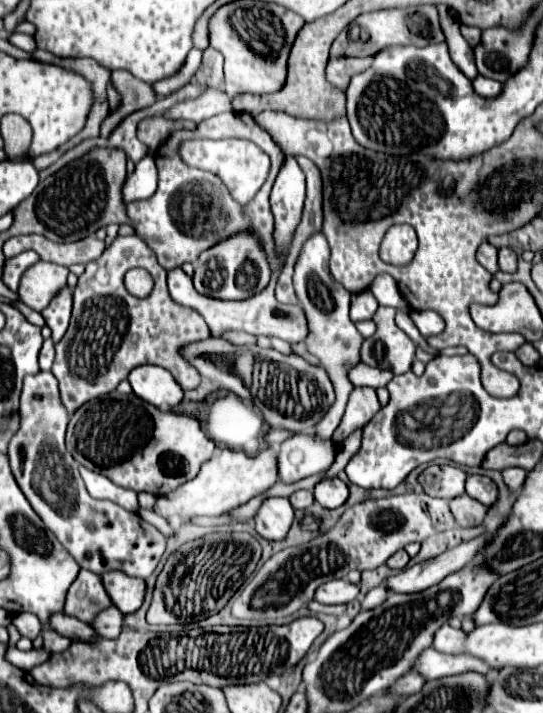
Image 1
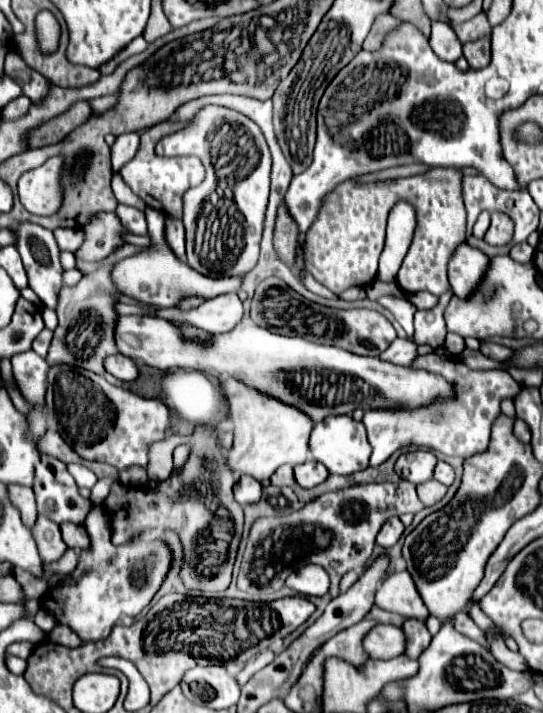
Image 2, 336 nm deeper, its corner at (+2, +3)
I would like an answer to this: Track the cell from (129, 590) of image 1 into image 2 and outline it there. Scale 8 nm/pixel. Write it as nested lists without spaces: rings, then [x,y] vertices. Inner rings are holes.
[[[63,522],[61,526],[61,536],[63,536],[63,542],[69,546],[69,548],[87,548],[89,546],[89,536],[87,536],[87,530],[83,524],[67,524]]]

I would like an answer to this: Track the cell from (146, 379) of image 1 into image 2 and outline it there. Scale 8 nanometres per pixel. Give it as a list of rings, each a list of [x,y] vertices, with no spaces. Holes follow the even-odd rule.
[[[113,354],[113,356],[107,356],[105,362],[103,362],[105,370],[109,374],[113,374],[115,378],[123,380],[123,382],[129,382],[129,380],[135,380],[139,376],[139,370],[135,366],[135,362],[127,356],[121,356],[121,354]]]

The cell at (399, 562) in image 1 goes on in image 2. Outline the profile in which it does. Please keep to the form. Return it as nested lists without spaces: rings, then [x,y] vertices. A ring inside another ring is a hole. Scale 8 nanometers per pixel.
[[[391,516],[391,518],[383,524],[383,528],[379,530],[379,534],[377,534],[377,544],[383,546],[383,548],[391,548],[391,546],[399,540],[399,536],[403,534],[403,530],[405,530],[405,526],[401,524],[401,520],[399,520],[397,516]]]

